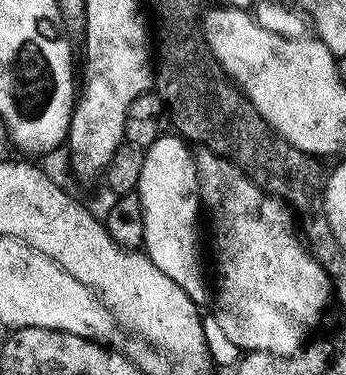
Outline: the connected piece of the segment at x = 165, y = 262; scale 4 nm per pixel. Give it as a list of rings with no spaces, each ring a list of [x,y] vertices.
[[[166,132],[154,144],[150,144],[144,150],[142,160],[142,176],[138,176],[138,184],[135,194],[142,204],[142,220],[144,221],[143,253],[148,255],[178,288],[197,304],[203,303],[204,297],[209,297],[210,290],[204,287],[204,266],[200,263],[200,230],[196,225],[202,220],[202,207],[200,203],[198,180],[196,179],[196,160],[189,143],[175,133]]]

